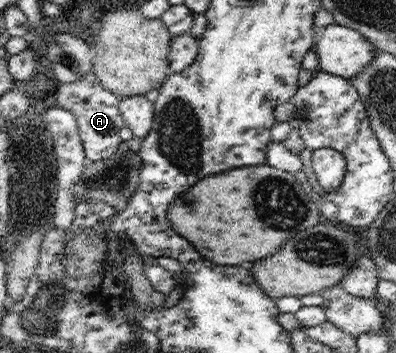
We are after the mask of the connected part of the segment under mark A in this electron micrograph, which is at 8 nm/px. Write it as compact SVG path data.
M89 70L81 79L62 84L56 91L56 105L70 111L77 120L87 161L103 161L119 149L122 139L120 129L126 125L118 108L119 97L105 89L97 76Z

